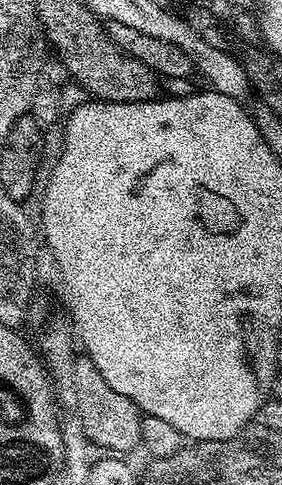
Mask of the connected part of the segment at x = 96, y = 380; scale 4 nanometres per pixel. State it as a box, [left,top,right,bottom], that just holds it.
[72,355,142,455]

